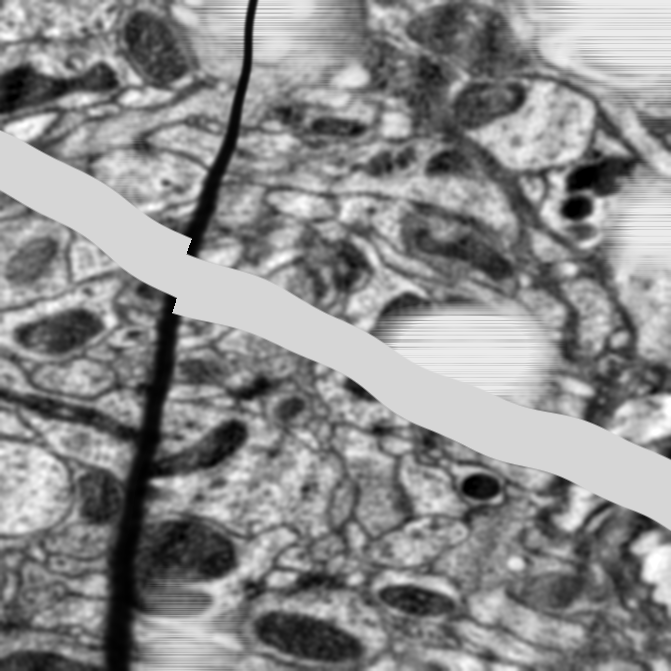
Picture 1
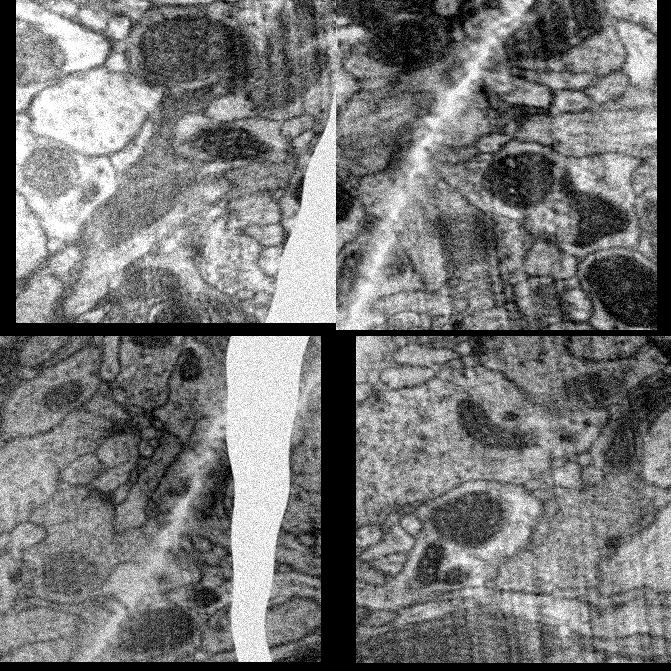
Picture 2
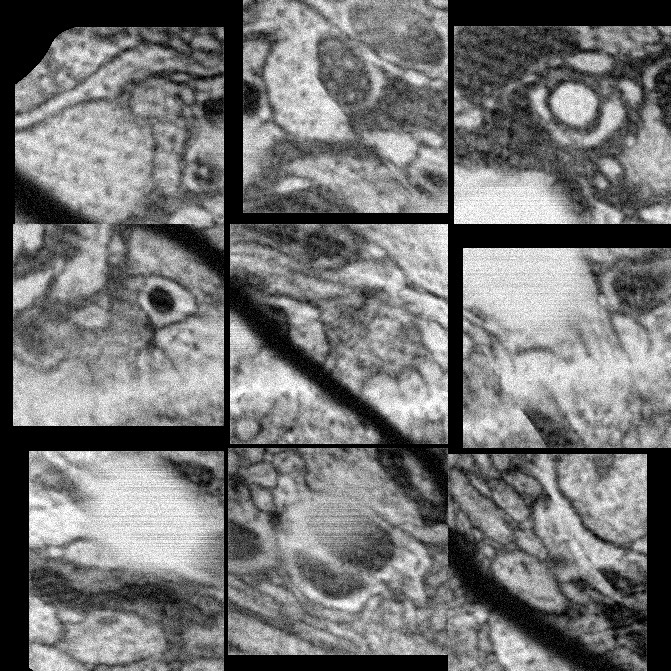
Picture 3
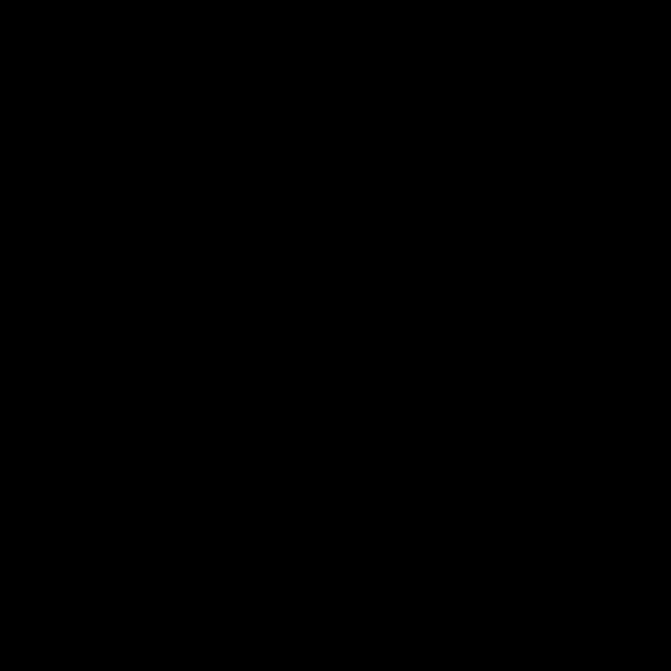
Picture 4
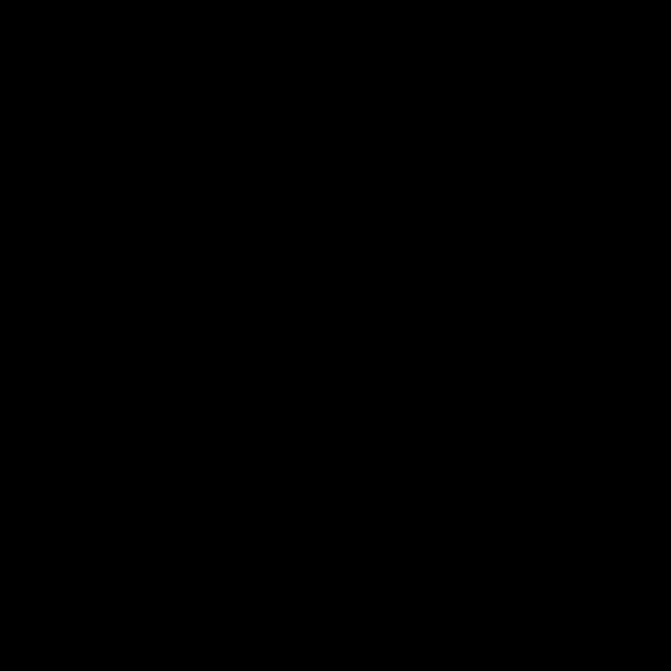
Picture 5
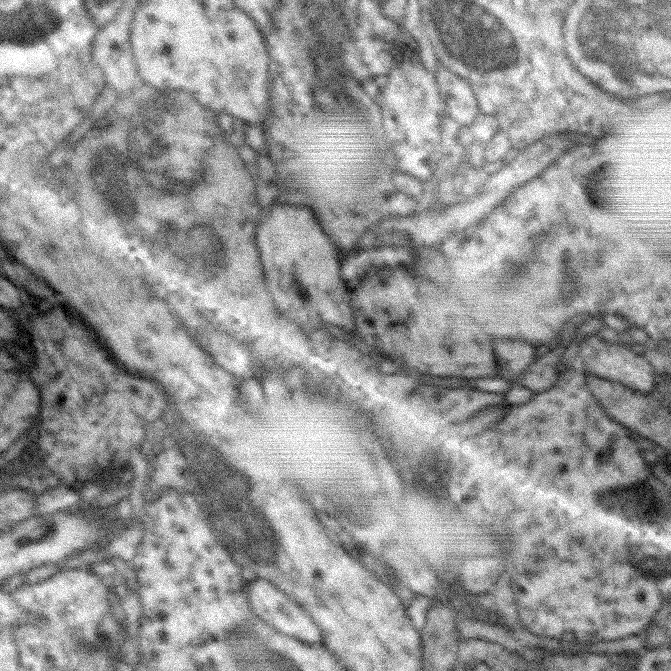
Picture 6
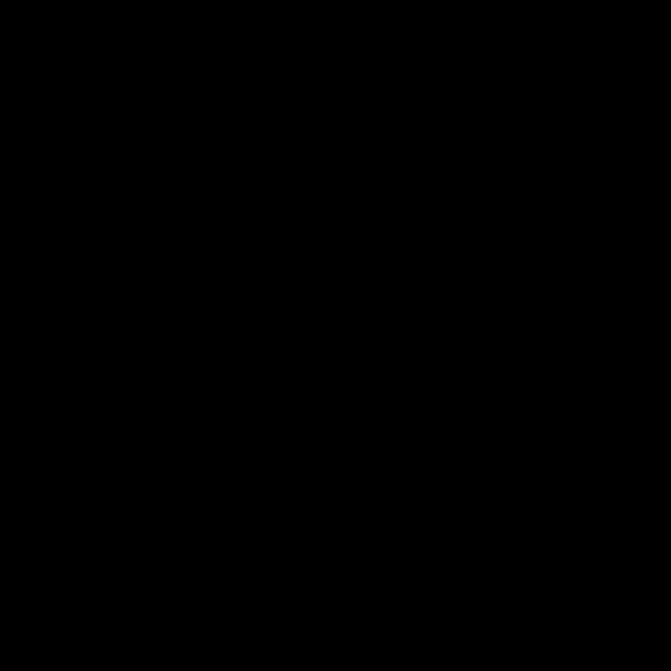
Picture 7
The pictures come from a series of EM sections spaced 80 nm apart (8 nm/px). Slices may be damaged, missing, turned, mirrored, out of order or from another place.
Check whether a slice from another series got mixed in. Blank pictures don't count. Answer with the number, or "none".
6

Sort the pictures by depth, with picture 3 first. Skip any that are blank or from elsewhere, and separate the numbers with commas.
3, 1, 2

